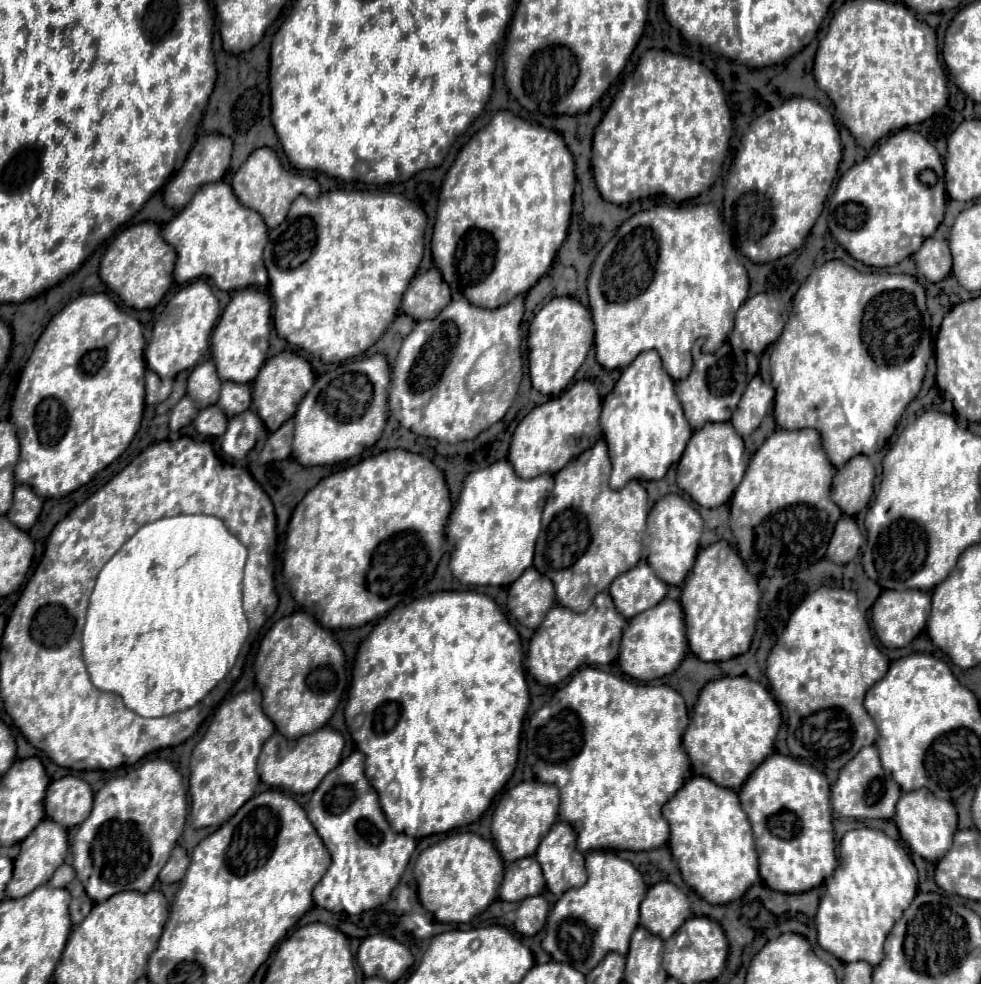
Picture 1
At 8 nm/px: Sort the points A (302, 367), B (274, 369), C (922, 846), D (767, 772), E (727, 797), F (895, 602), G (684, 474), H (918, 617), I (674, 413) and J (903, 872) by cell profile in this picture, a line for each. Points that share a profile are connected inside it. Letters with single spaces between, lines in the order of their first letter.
A B
C
D
E
F H
G
I
J

